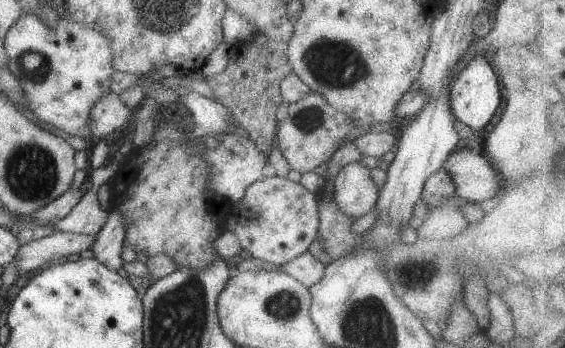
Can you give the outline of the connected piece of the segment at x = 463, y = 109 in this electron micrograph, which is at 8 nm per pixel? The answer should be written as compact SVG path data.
M476 54L472 60L466 62L466 66L460 68L450 88L452 114L454 114L455 119L461 124L470 127L472 131L479 131L484 128L500 104L498 80L496 80L490 64L481 55Z

